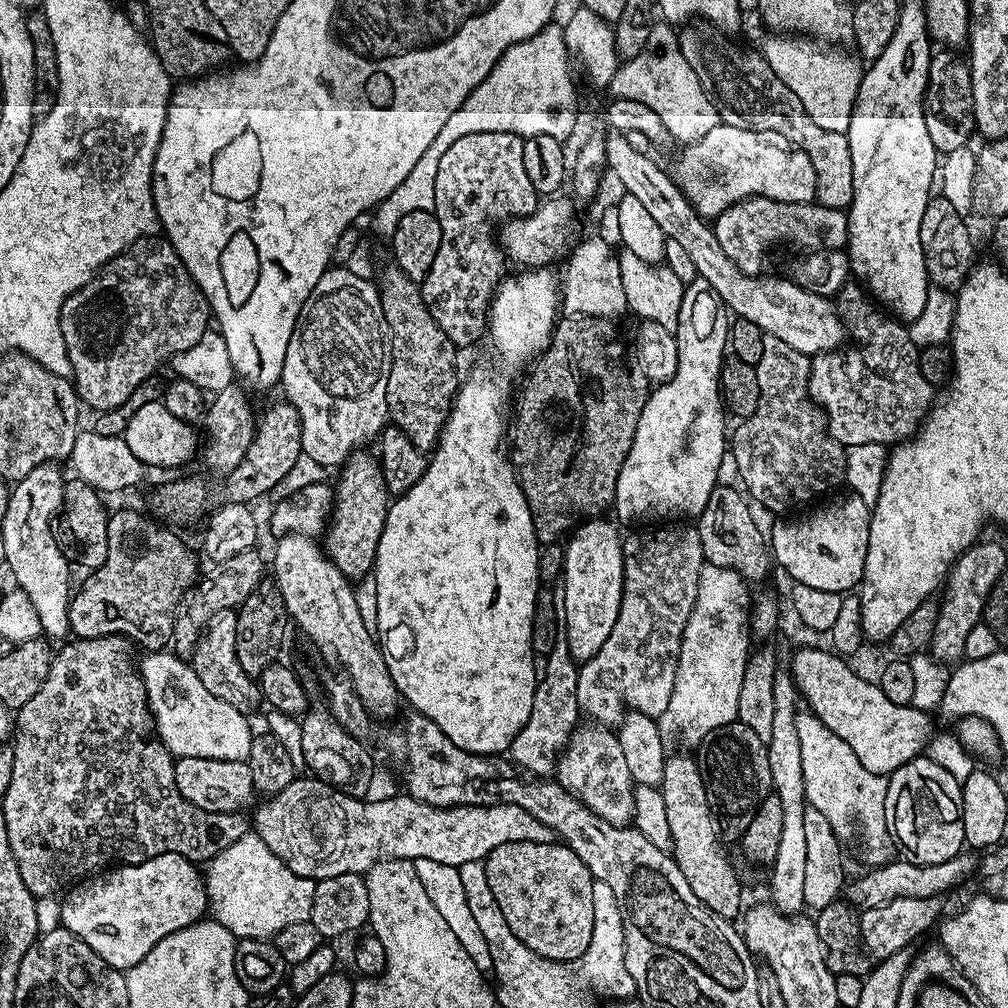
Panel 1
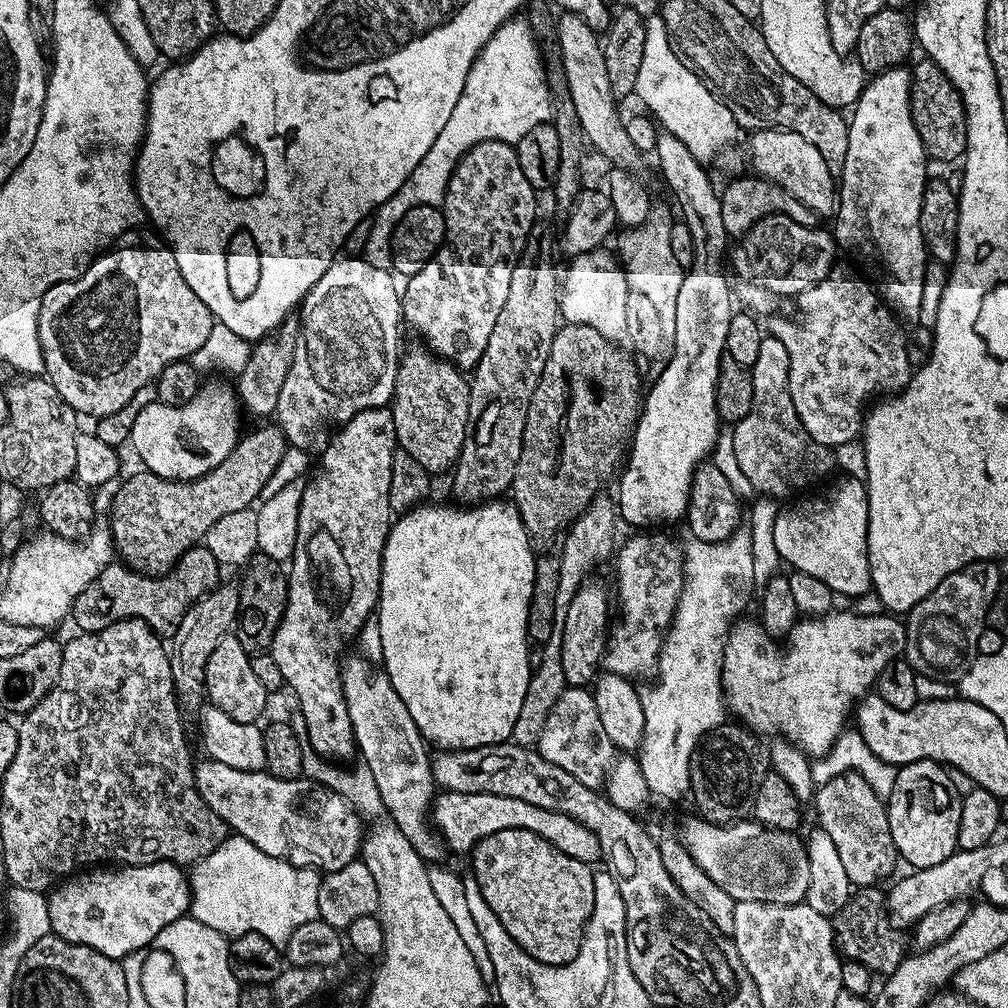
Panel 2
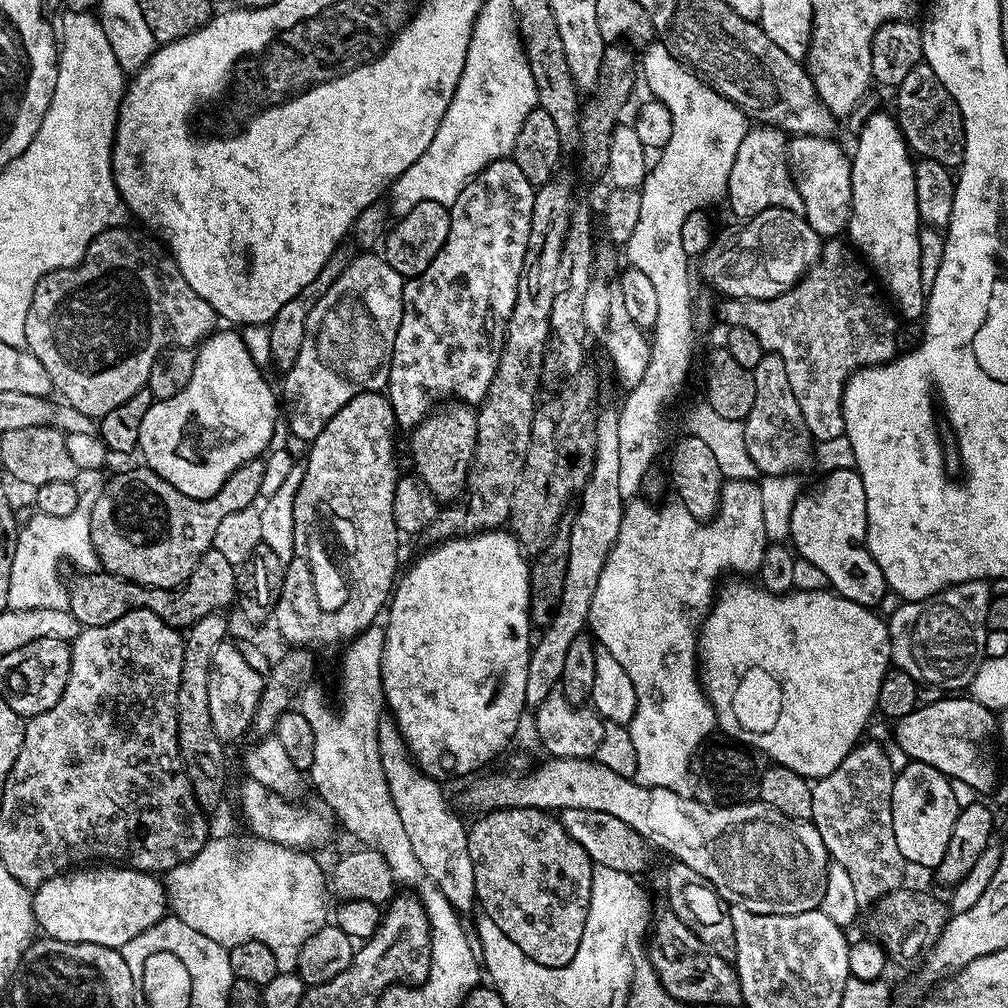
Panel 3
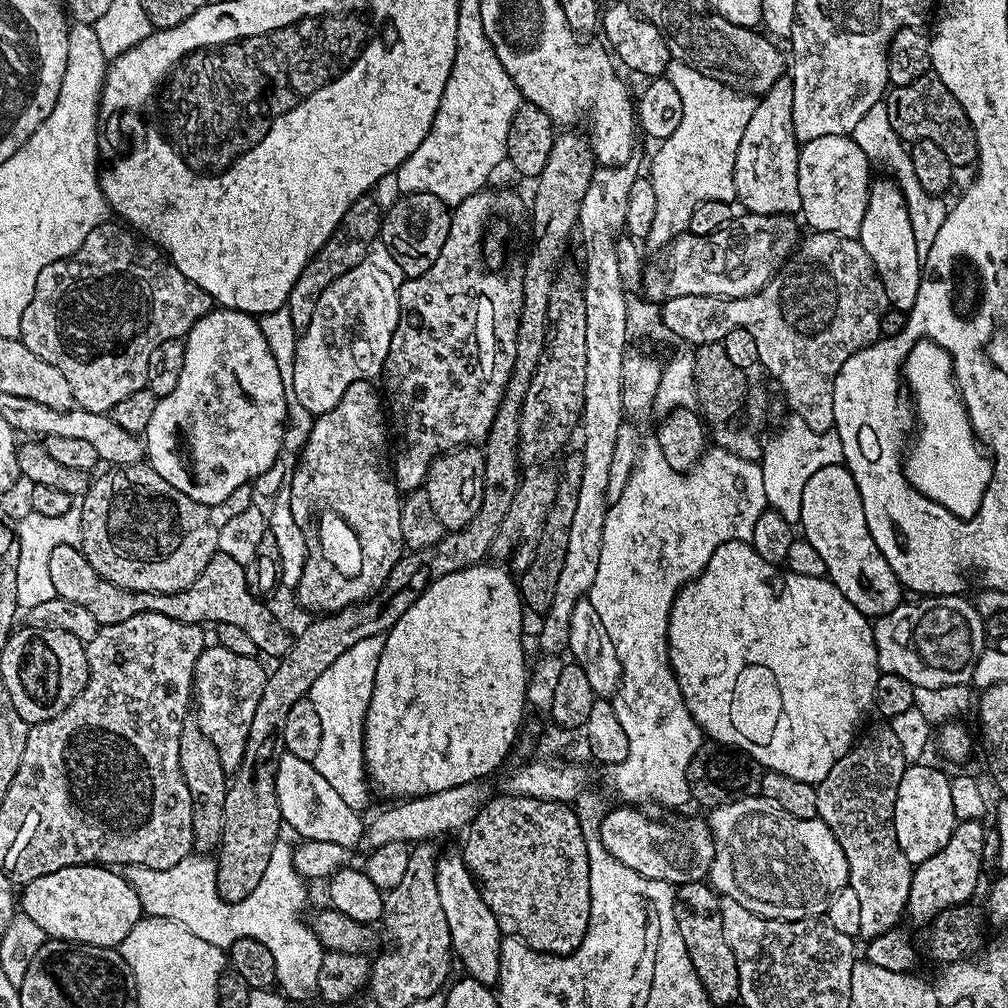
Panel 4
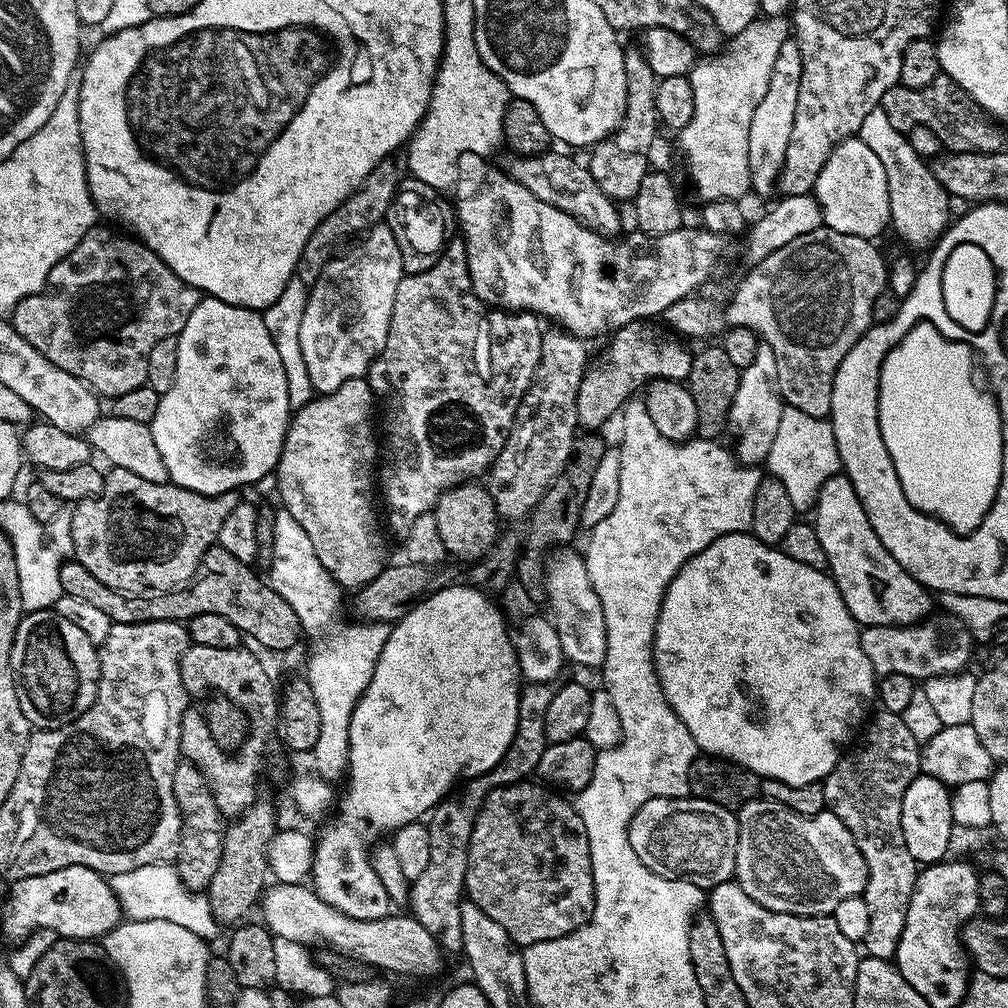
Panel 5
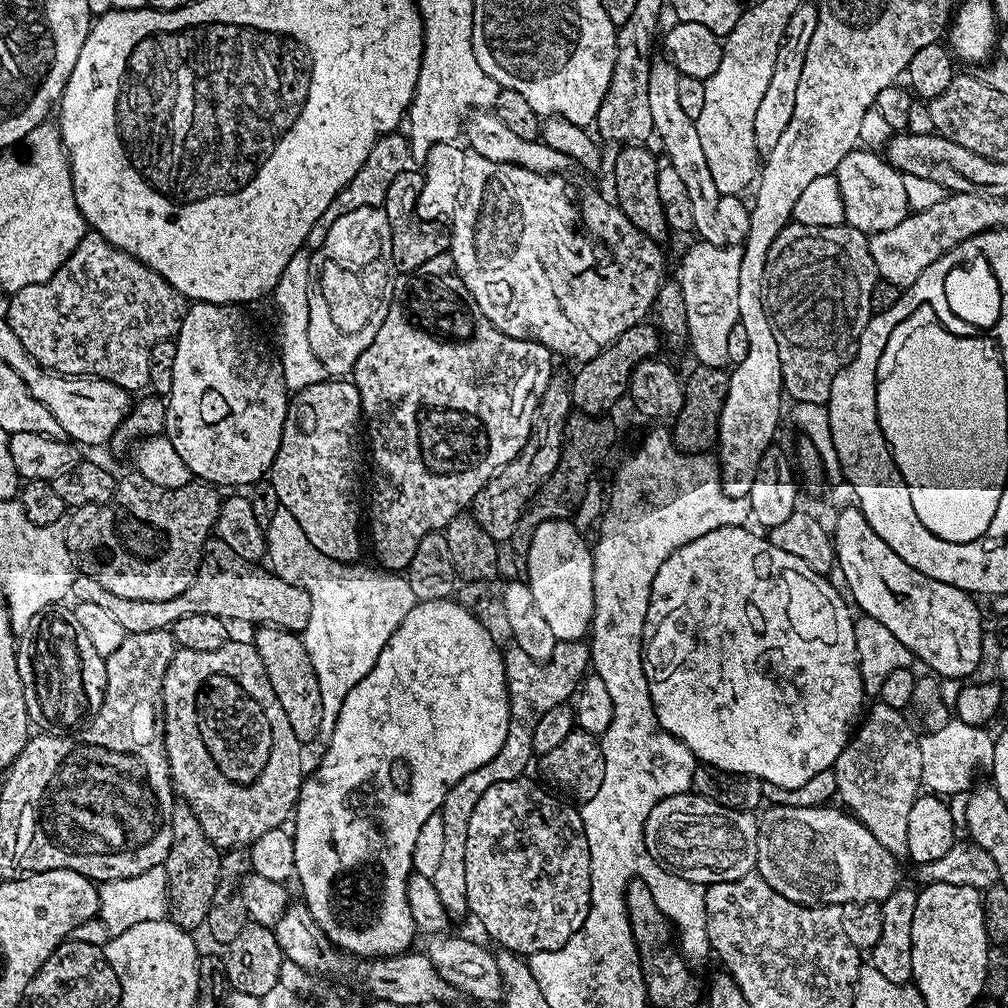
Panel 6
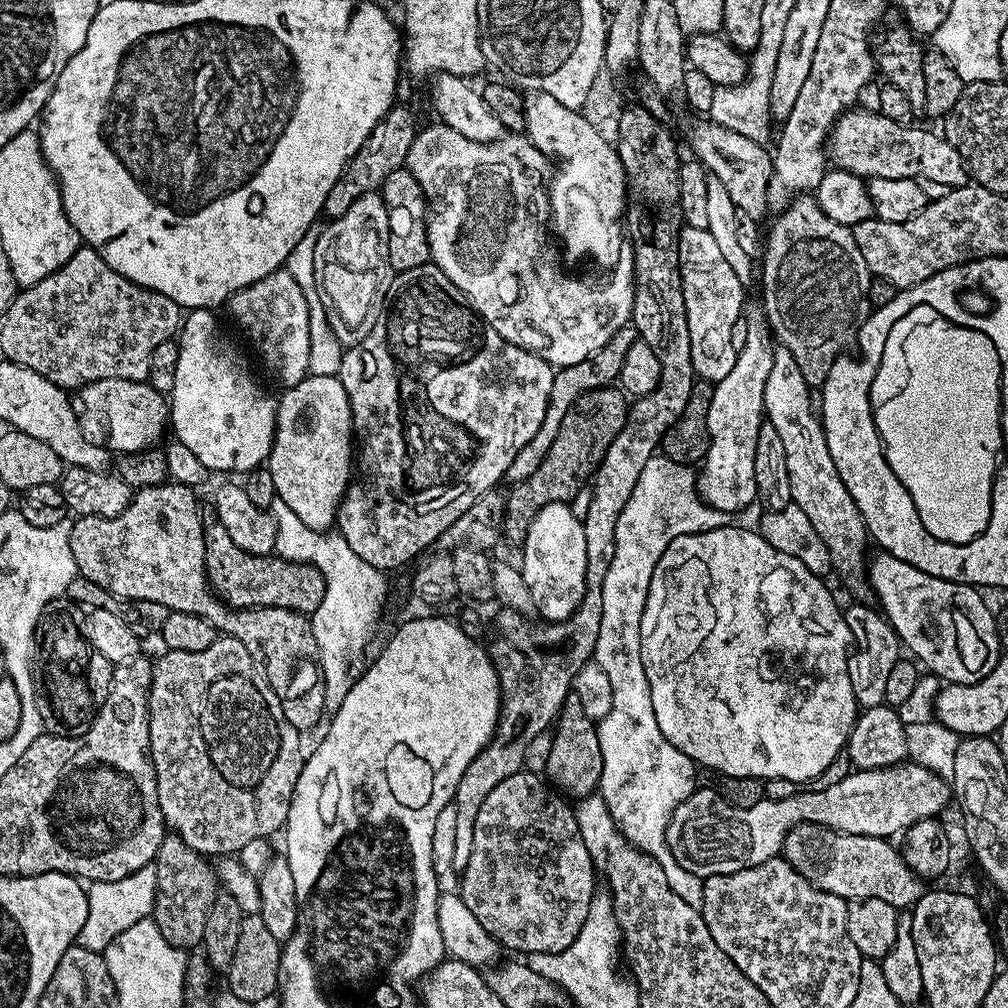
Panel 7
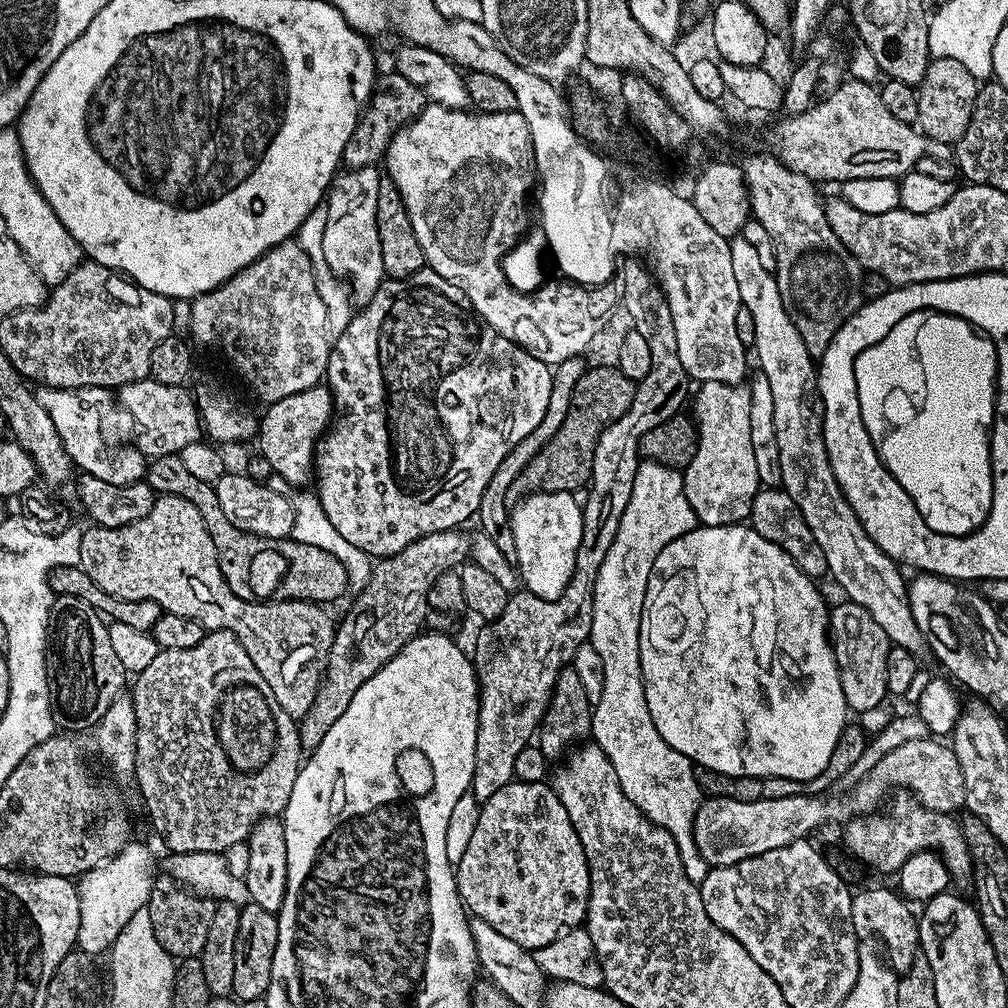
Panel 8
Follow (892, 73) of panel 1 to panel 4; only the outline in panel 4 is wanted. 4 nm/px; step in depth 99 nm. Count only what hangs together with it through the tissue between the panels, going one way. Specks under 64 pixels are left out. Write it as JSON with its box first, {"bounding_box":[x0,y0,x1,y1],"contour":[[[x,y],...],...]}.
{"bounding_box":[859,178,922,312],"contour":[[[891,178],[873,179],[868,195],[866,218],[862,218],[862,230],[859,234],[861,246],[870,254],[876,273],[880,276],[886,290],[886,298],[893,309],[909,312],[918,298],[922,279],[922,261],[918,258],[918,249],[914,246],[914,229],[910,226],[910,214],[902,190]]]}

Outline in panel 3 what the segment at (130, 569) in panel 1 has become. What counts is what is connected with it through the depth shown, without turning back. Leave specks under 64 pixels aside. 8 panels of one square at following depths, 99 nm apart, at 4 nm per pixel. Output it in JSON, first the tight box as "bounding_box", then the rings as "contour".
{"bounding_box":[70,547,238,630],"contour":[[[213,547],[201,558],[200,565],[194,569],[189,580],[179,588],[145,588],[143,584],[132,584],[121,576],[111,576],[103,570],[86,572],[77,577],[70,584],[70,611],[85,628],[106,626],[130,610],[145,608],[158,614],[158,618],[162,618],[170,627],[187,630],[204,616],[224,610],[238,596],[237,565],[226,562],[225,556],[218,554]]]}

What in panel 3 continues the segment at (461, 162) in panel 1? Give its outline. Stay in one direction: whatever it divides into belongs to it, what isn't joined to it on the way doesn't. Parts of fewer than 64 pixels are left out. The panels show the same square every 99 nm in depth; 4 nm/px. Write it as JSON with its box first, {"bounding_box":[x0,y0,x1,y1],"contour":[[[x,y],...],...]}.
{"bounding_box":[386,158,536,430],"contour":[[[511,158],[495,160],[490,166],[486,166],[476,175],[470,183],[458,194],[458,198],[450,205],[452,217],[450,218],[450,234],[438,250],[434,262],[426,266],[426,270],[420,276],[413,276],[405,283],[404,286],[404,309],[402,310],[402,322],[398,326],[398,334],[394,338],[394,354],[390,362],[390,378],[386,395],[388,401],[392,404],[392,409],[396,415],[396,423],[401,429],[411,430],[416,425],[422,423],[425,416],[433,411],[434,403],[428,397],[428,392],[432,396],[448,396],[453,401],[466,404],[469,406],[479,406],[484,403],[486,394],[490,390],[490,382],[494,382],[496,367],[500,361],[500,351],[504,345],[504,331],[508,328],[508,319],[514,310],[516,301],[516,291],[520,275],[524,269],[524,259],[526,258],[526,246],[530,238],[530,218],[534,210],[534,198],[536,197],[536,188],[528,179],[522,170],[518,170],[516,161]]]}

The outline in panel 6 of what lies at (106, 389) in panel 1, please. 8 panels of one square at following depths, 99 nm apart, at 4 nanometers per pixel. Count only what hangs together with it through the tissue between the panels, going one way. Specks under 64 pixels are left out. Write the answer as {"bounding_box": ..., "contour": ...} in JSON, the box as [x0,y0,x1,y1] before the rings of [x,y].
{"bounding_box":[6,230,190,394],"contour":[[[91,230],[85,231],[84,236],[78,242],[78,246],[65,258],[64,264],[57,268],[56,273],[52,277],[41,284],[26,286],[22,290],[11,293],[9,300],[12,301],[8,304],[6,319],[10,330],[14,330],[18,342],[22,342],[24,349],[32,355],[32,359],[41,368],[58,376],[87,376],[97,380],[109,380],[125,388],[129,394],[139,393],[149,387],[150,350],[154,350],[154,346],[158,342],[171,340],[175,337],[190,307],[189,301],[185,300],[184,295],[178,290],[174,290],[174,286],[170,286],[170,282],[166,282],[166,278],[162,278],[162,274],[150,270],[150,266],[146,266],[140,260],[135,260],[130,254],[118,250],[113,244],[106,242],[106,238],[102,238],[97,232]]]}

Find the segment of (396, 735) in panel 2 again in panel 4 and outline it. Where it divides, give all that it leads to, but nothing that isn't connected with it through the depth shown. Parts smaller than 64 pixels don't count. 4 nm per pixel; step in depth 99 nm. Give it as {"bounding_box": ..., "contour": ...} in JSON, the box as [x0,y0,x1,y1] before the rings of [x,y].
{"bounding_box":[436,855,502,985],"contour":[[[441,855],[436,861],[438,902],[446,914],[446,926],[450,926],[450,938],[455,959],[465,968],[469,977],[482,984],[495,985],[500,979],[500,941],[502,933],[490,906],[482,898],[476,879],[466,866],[463,855]]]}

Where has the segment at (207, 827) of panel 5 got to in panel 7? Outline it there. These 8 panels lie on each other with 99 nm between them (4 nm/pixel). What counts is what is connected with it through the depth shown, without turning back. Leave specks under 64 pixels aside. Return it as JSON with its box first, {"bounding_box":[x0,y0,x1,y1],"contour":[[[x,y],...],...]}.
{"bounding_box":[151,834,218,950],"contour":[[[175,834],[165,835],[164,841],[158,846],[154,863],[156,897],[151,919],[156,921],[158,930],[162,930],[162,938],[166,938],[166,942],[170,942],[175,948],[185,950],[203,945],[206,914],[210,914],[210,906],[218,891],[215,867],[200,853],[186,846],[186,842],[182,842],[182,838]]]}

